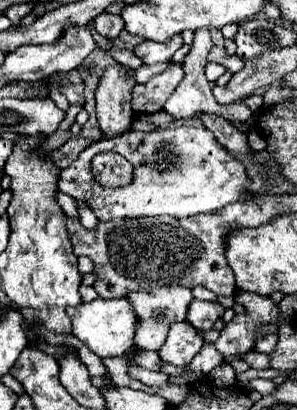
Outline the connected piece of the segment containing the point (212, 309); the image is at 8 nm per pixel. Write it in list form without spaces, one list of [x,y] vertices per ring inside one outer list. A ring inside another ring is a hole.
[[[192,300],[188,306],[186,322],[190,322],[196,330],[210,330],[214,322],[224,314],[224,308],[218,302]]]

